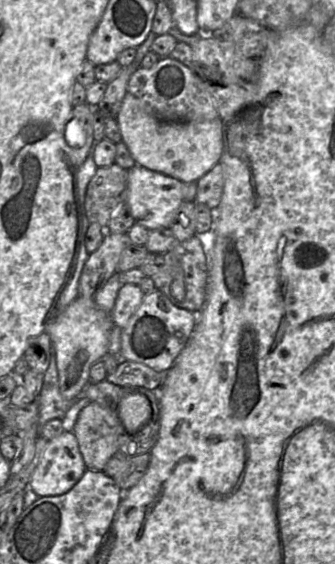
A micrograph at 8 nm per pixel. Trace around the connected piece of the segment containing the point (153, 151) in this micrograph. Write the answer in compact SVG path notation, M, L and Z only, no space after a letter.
M127 91L116 116L122 142L137 165L171 176L183 183L195 183L221 160L225 122L220 118L195 121L158 119L146 112L140 101Z

